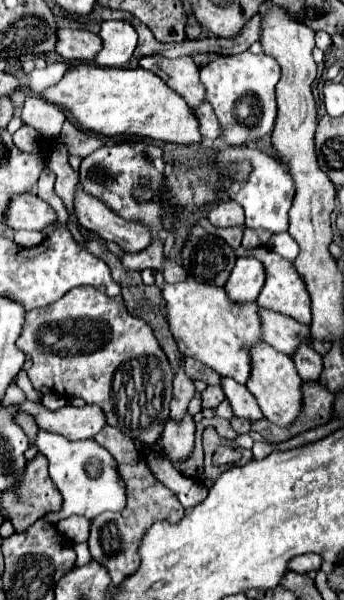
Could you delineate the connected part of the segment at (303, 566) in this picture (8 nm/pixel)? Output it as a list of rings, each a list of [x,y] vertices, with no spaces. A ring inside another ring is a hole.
[[[317,554],[297,556],[297,558],[293,558],[293,562],[289,562],[289,570],[297,572],[297,574],[305,574],[305,572],[319,570],[319,568],[321,568],[321,558]]]

